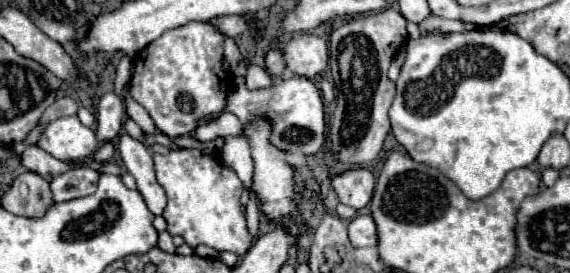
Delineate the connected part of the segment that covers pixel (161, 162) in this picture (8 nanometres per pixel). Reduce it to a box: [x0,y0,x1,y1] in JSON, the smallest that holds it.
[153,150,253,256]

